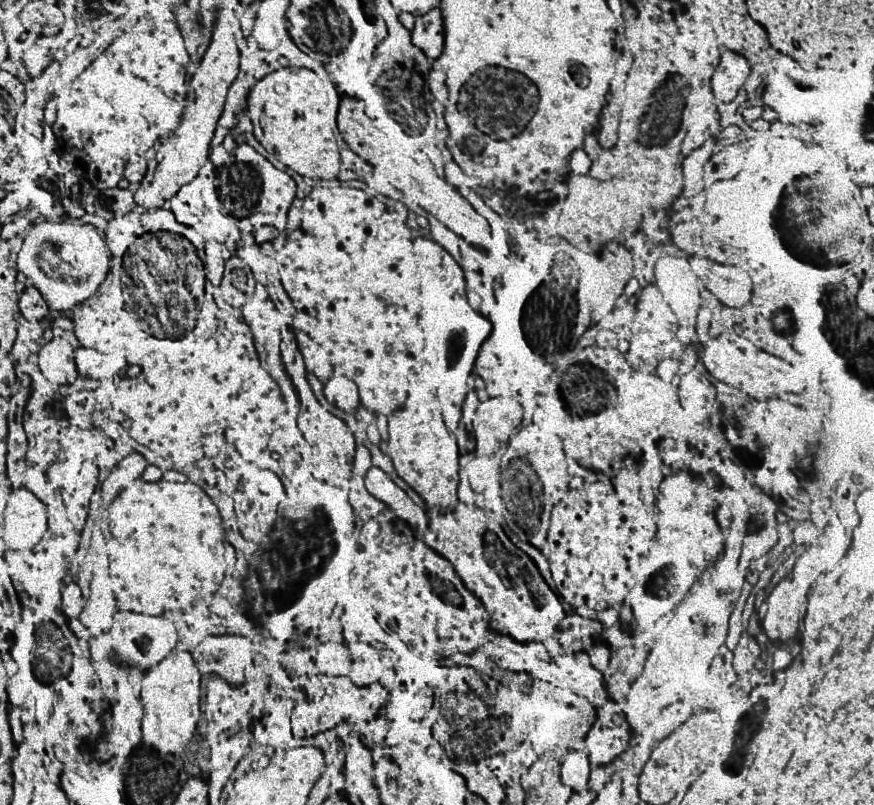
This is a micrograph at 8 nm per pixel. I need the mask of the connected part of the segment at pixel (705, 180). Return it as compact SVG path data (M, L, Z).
M728 145L724 151L720 151L718 155L710 157L710 163L716 163L716 167L712 167L712 171L708 171L708 165L702 167L702 179L700 185L702 187L710 187L716 181L724 181L724 179L734 179L738 173L738 159L740 159L742 151L736 145Z

